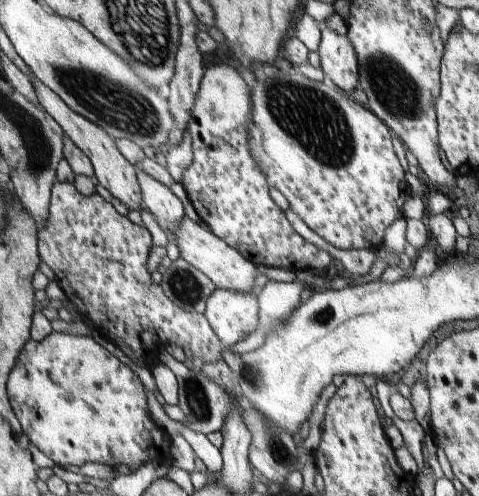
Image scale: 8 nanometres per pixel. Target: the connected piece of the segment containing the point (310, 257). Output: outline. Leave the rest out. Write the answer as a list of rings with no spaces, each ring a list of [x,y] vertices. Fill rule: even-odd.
[[[225,63],[205,69],[201,79],[201,89],[195,97],[195,105],[191,111],[191,119],[185,129],[193,145],[193,161],[183,171],[181,177],[181,184],[187,192],[187,197],[209,230],[219,239],[223,239],[226,245],[239,251],[242,257],[255,266],[265,265],[265,267],[295,272],[326,271],[332,256],[326,250],[317,248],[315,242],[303,239],[293,229],[284,211],[271,198],[266,174],[261,171],[261,167],[251,155],[249,135],[247,135],[247,127],[251,123],[251,109],[253,109],[253,103],[250,89],[242,79],[240,69],[233,69],[231,65],[225,65]]]

